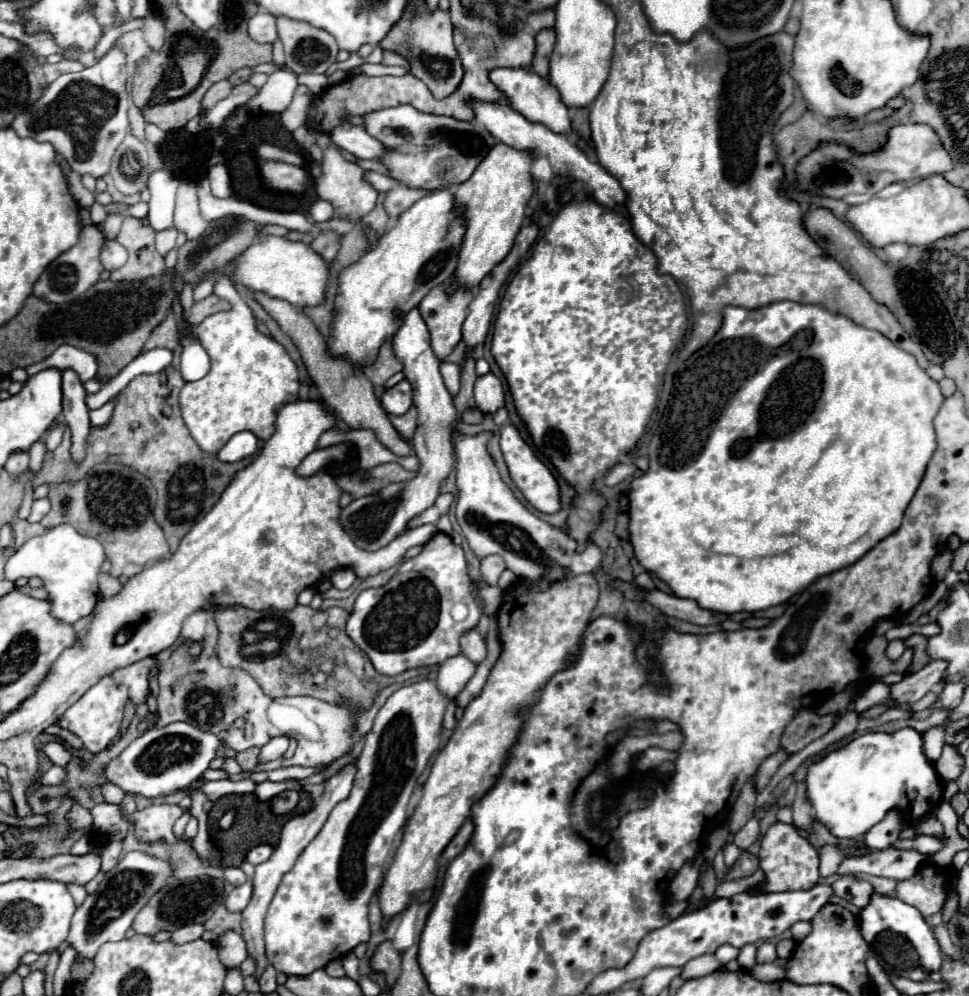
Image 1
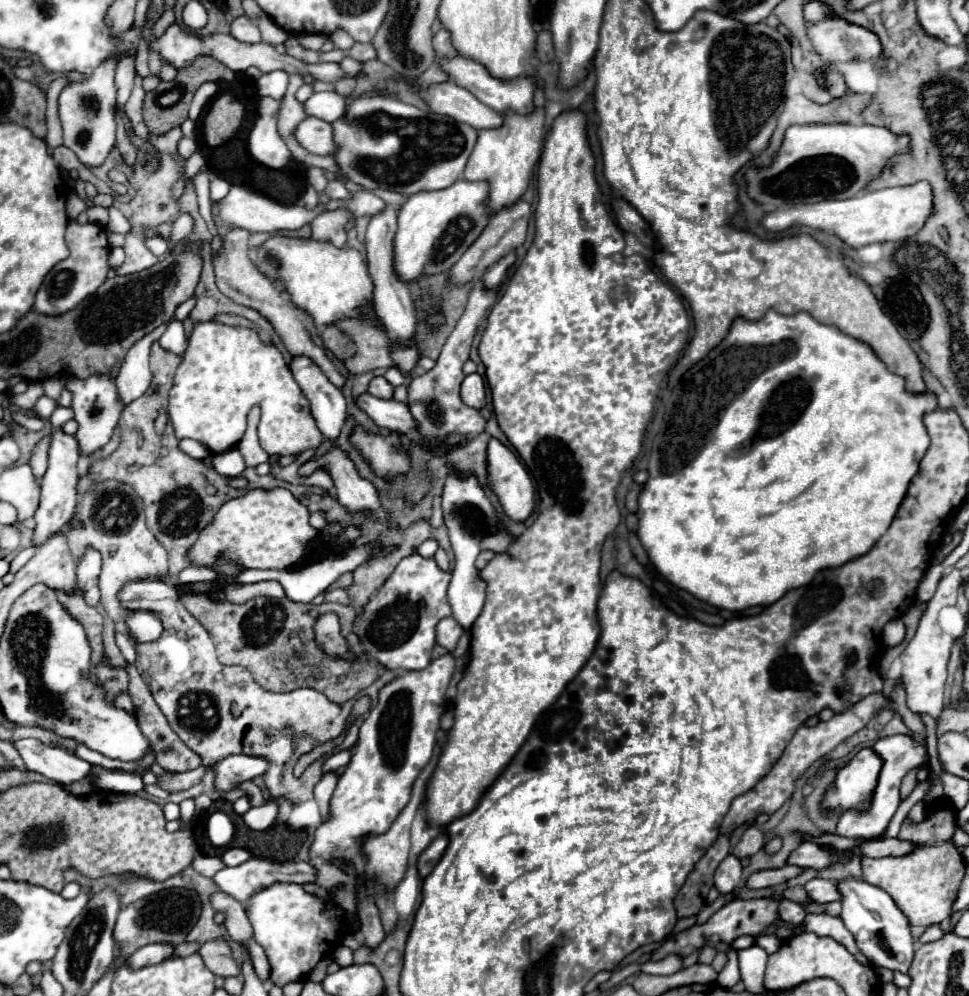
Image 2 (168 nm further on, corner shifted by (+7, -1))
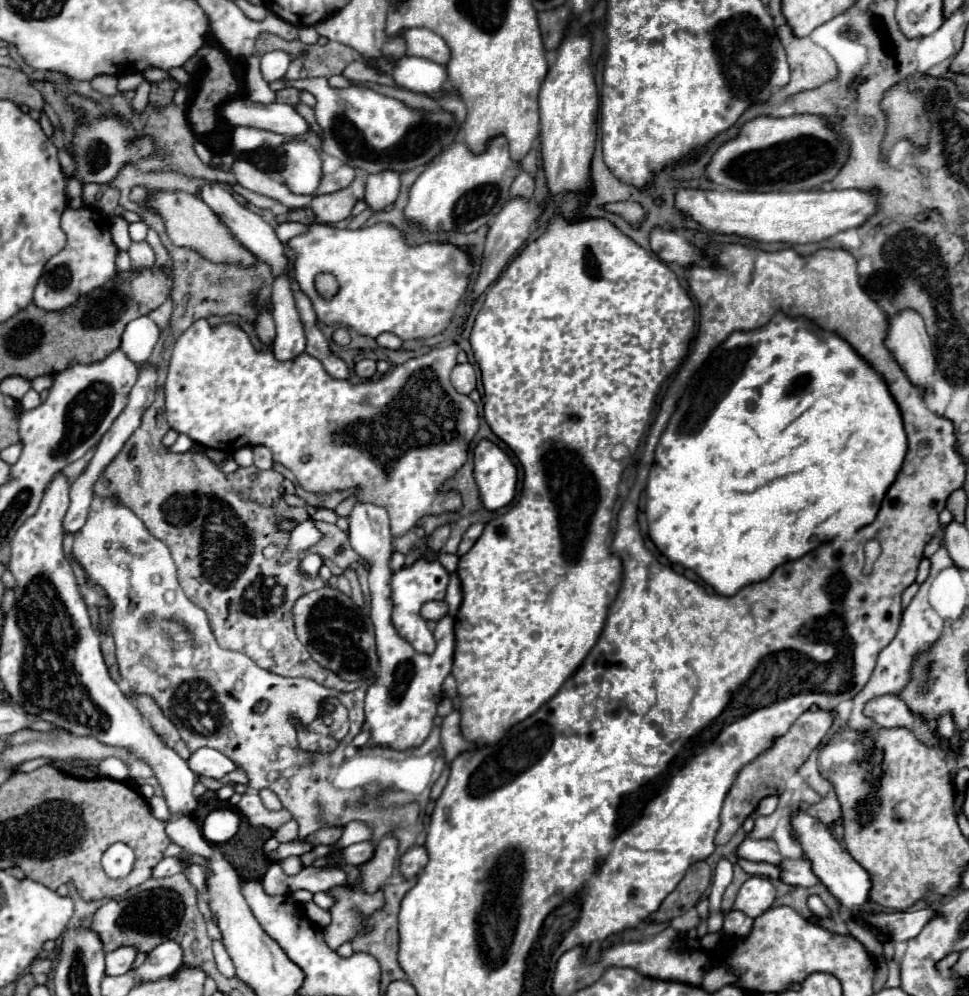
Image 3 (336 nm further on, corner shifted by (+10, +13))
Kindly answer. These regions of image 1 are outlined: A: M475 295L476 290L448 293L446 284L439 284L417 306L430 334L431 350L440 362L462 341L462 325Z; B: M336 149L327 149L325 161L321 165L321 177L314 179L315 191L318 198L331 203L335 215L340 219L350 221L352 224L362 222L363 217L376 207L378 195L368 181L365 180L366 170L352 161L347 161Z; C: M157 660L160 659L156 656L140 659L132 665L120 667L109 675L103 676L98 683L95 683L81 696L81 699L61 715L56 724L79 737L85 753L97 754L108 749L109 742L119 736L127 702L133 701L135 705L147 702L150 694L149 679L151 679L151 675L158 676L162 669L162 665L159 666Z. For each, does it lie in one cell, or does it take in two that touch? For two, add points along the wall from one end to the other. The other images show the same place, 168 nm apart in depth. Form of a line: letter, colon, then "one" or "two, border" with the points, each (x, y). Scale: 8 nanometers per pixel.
A: one
B: one
C: one

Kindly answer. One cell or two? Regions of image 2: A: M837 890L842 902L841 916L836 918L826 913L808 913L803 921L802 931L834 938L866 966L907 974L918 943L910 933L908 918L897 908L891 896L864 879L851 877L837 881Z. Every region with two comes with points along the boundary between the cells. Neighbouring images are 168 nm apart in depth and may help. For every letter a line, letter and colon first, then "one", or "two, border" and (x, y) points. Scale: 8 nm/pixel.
A: two, border (840, 916), (841, 922), (853, 937), (859, 951), (872, 965)

